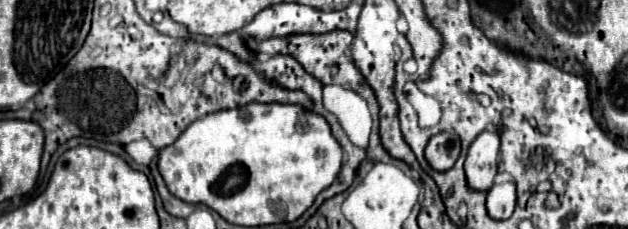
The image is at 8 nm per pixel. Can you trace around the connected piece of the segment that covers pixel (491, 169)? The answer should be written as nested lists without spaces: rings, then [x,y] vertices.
[[[482,131],[468,149],[468,157],[464,163],[468,185],[476,191],[488,191],[498,173],[498,157],[500,157],[500,133],[498,131]]]

